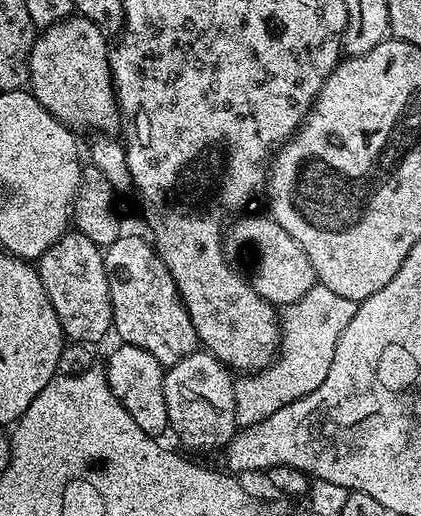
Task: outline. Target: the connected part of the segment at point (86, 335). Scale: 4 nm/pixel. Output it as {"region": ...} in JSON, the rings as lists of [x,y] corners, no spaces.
{"region":[[[68,230],[37,261],[37,271],[45,286],[45,294],[49,294],[49,302],[53,302],[53,310],[68,341],[80,340],[83,344],[91,344],[112,331],[113,306],[103,253],[104,249],[89,242],[85,234]]]}

